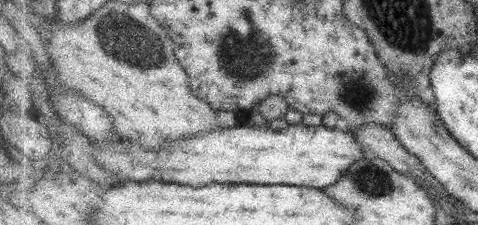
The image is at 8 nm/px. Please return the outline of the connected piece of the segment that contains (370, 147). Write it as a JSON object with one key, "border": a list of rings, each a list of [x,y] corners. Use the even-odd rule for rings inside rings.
{"border":[[[363,124],[357,130],[353,130],[357,141],[363,145],[368,154],[390,163],[395,170],[419,180],[421,184],[427,182],[428,171],[423,166],[421,159],[413,155],[407,147],[401,145],[395,133],[381,124]]]}

